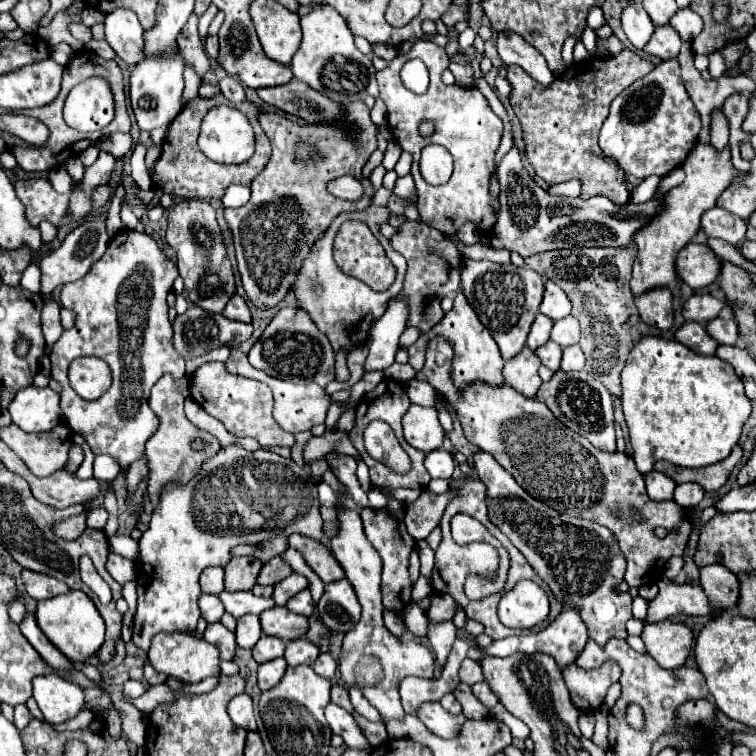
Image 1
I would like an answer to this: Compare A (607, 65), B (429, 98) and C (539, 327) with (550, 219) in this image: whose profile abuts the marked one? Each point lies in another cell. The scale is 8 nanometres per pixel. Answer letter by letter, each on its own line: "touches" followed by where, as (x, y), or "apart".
A: touches (607, 198)
B: touches (496, 215)
C: apart

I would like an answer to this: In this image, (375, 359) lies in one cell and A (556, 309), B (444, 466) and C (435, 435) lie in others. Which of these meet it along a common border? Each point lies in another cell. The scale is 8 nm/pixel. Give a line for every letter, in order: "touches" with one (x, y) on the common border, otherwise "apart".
A: apart
B: apart
C: apart

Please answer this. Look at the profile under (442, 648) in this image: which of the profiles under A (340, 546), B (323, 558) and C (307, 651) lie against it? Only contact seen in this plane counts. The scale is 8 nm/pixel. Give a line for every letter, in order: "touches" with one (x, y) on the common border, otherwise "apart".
A: touches (432, 652)
B: apart
C: apart

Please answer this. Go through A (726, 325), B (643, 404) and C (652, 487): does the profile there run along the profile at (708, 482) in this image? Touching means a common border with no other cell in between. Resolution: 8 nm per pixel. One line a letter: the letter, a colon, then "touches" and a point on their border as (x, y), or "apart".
A: apart
B: touches (694, 467)
C: touches (665, 475)

